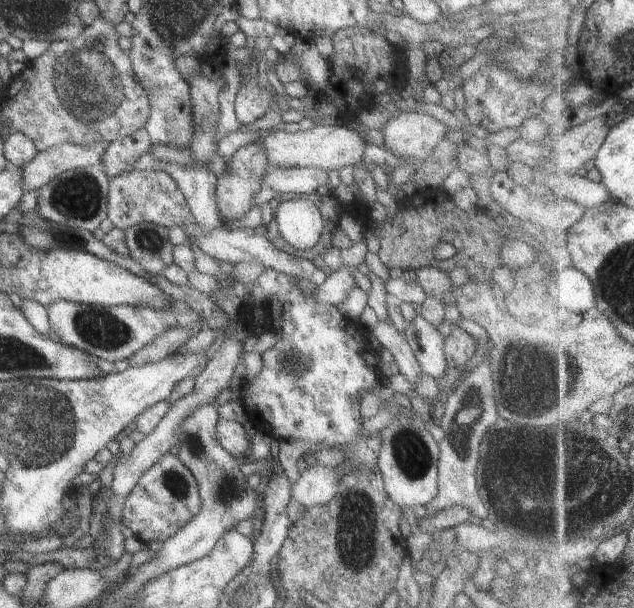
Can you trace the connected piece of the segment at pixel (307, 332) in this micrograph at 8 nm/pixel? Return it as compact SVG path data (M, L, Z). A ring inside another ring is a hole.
M265 268L254 279L250 287L248 302L253 306L262 306L265 309L269 299L277 299L282 305L280 313L280 329L277 329L276 343L266 349L261 358L261 367L252 383L244 382L238 396L240 403L250 418L253 418L259 429L264 430L277 441L298 439L309 443L318 444L318 451L324 449L342 448L346 445L357 445L357 440L362 437L360 428L360 397L359 392L366 390L370 393L376 385L381 385L378 372L370 369L363 360L364 335L360 335L358 325L348 325L345 317L340 315L330 304L312 303L306 297L294 277L280 275L272 269Z

